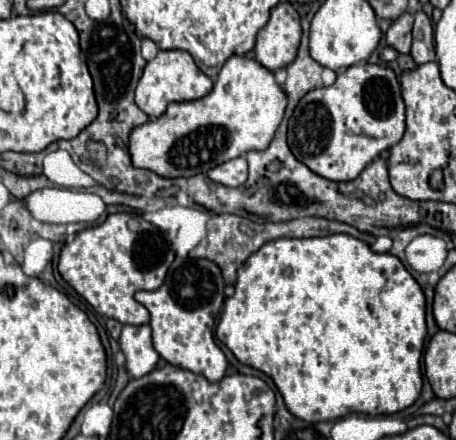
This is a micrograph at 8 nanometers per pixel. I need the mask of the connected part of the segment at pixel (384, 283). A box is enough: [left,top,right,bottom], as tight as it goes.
[215,233,427,423]

